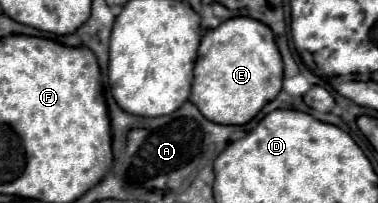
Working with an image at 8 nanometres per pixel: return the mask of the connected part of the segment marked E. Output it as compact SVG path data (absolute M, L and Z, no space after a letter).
M229 18L201 40L189 100L215 124L247 124L281 92L281 82L283 62L271 28L253 18Z

